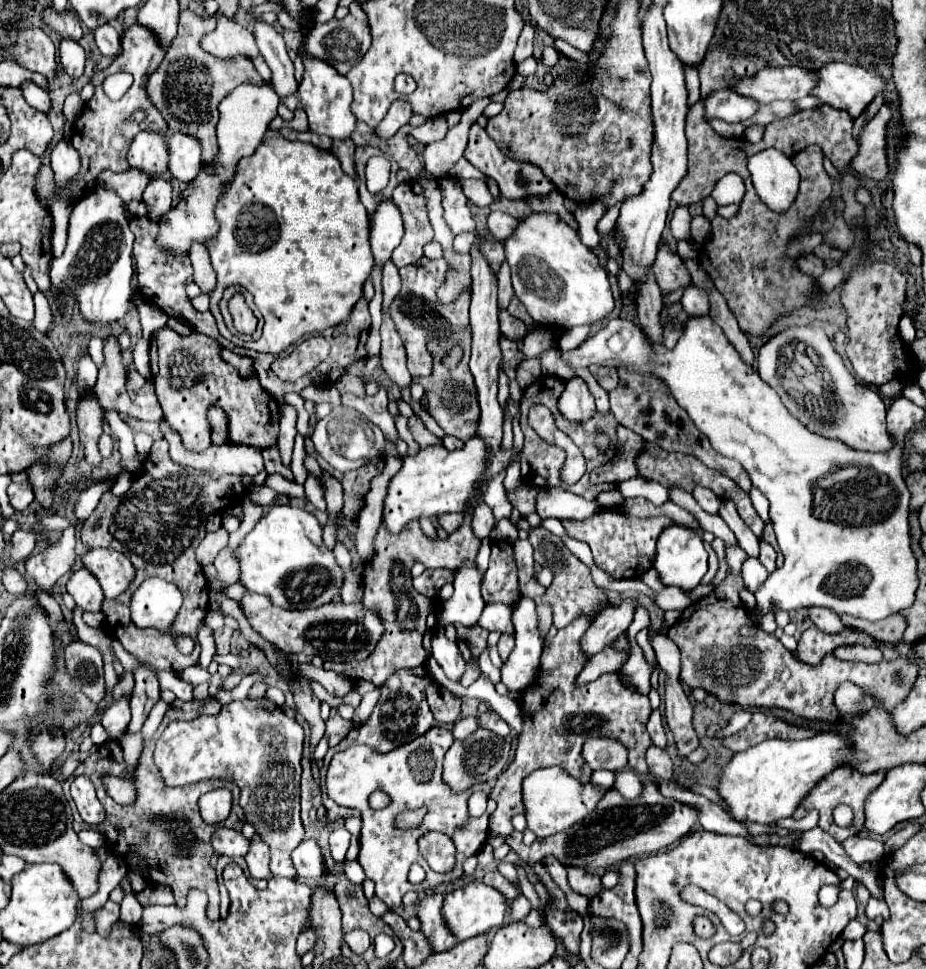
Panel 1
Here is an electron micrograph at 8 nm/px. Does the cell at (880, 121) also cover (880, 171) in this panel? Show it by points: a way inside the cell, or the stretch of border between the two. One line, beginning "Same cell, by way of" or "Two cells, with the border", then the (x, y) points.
Same cell, by way of (869, 146)

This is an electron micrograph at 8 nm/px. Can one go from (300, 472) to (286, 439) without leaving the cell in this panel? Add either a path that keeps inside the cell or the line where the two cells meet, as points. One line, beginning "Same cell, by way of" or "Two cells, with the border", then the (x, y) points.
Two cells, with the border (290, 467), (293, 449), (295, 446), (295, 439), (298, 435)

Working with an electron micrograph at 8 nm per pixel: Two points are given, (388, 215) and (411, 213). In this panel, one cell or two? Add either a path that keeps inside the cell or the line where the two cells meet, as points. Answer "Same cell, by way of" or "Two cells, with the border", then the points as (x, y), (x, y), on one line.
Two cells, with the border (391, 261), (393, 251), (402, 241), (405, 232), (401, 214), (398, 207), (392, 202), (392, 199)

